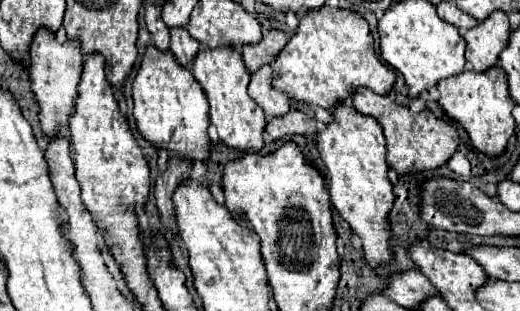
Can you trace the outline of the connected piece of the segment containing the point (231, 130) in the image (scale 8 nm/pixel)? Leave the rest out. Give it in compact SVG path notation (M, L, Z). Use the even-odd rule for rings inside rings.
M204 48L198 52L194 64L192 64L194 78L204 88L204 94L210 102L210 122L218 130L218 138L222 144L236 148L240 152L260 152L264 148L264 128L266 118L264 110L258 108L258 104L248 96L248 80L250 74L242 62L240 52L232 48Z

